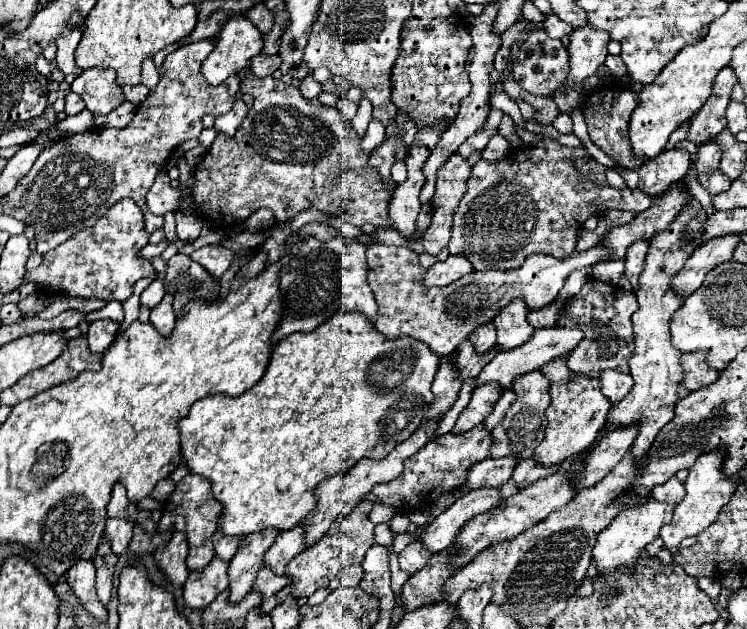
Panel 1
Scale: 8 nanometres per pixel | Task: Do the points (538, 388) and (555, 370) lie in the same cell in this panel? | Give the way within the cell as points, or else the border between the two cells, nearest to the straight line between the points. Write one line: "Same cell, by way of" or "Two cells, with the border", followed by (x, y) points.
Two cells, with the border (533, 457), (535, 448), (543, 441), (545, 428), (548, 424), (545, 410), (547, 410), (551, 403), (549, 379), (545, 378), (545, 375), (540, 370)

